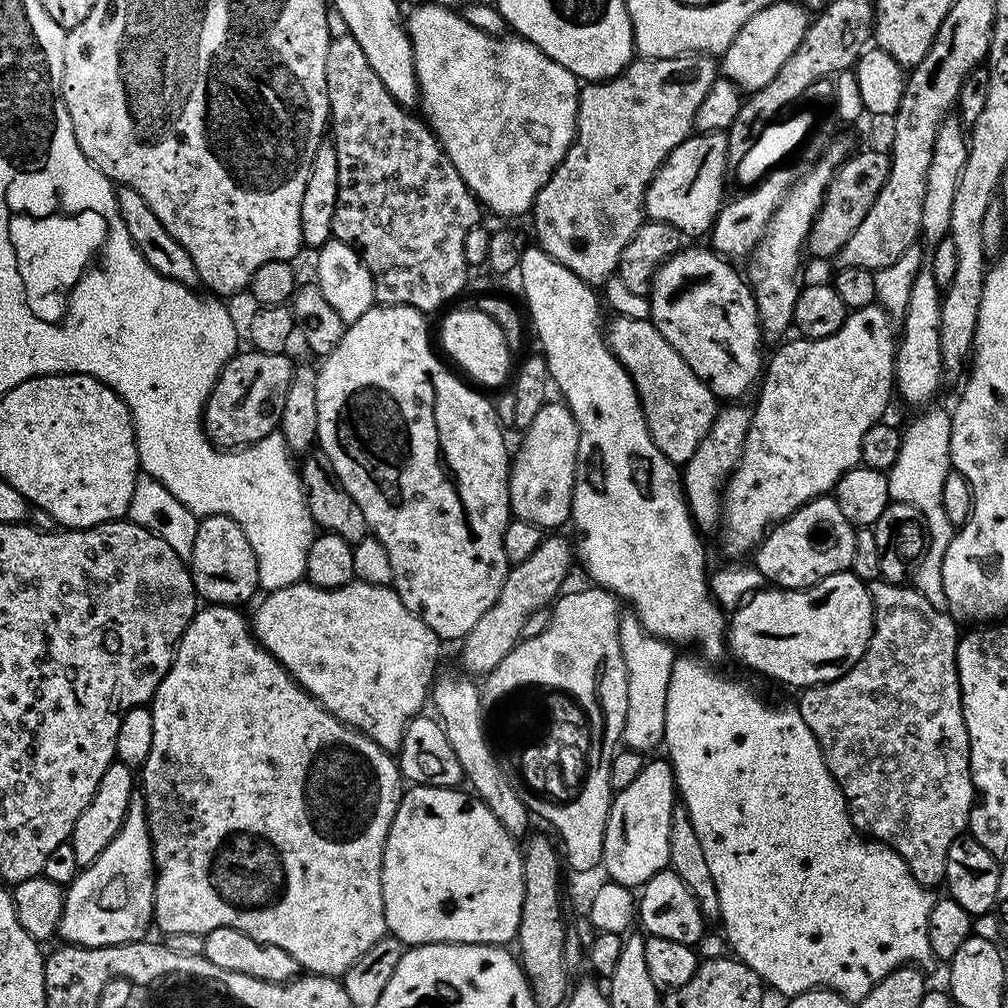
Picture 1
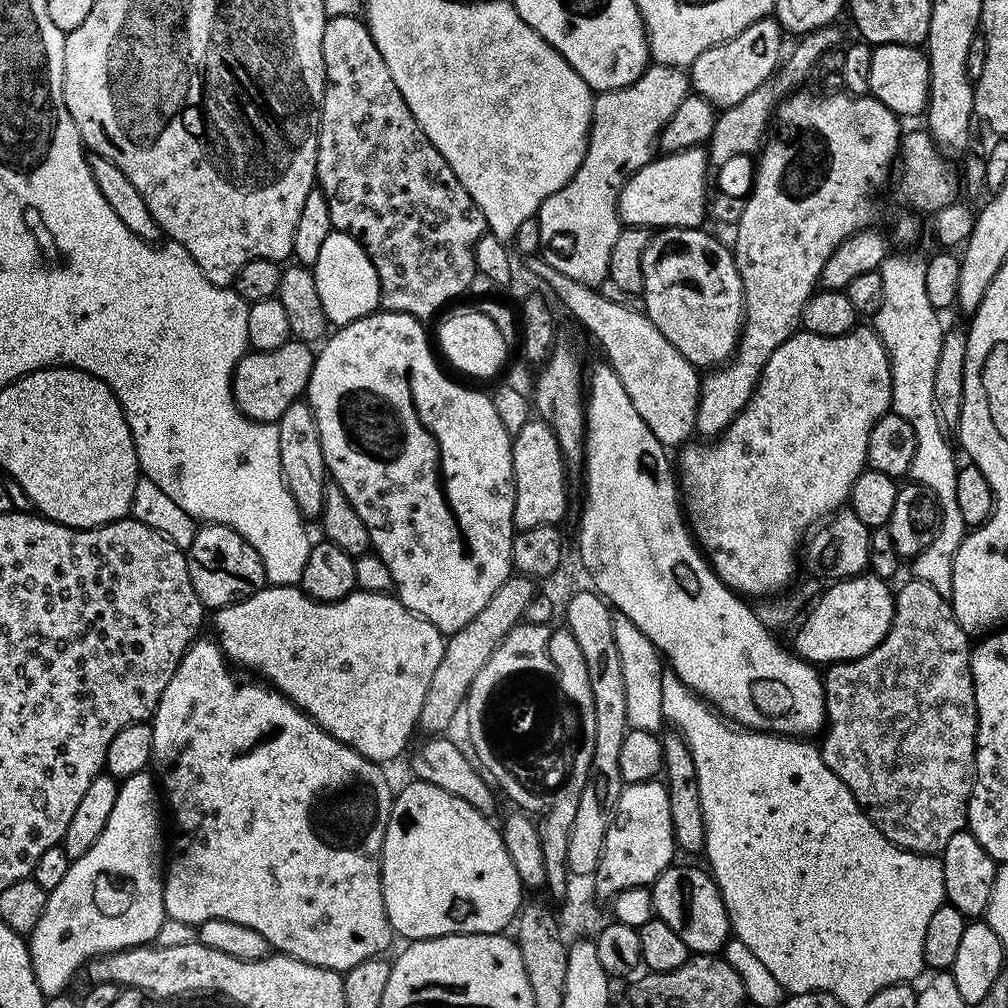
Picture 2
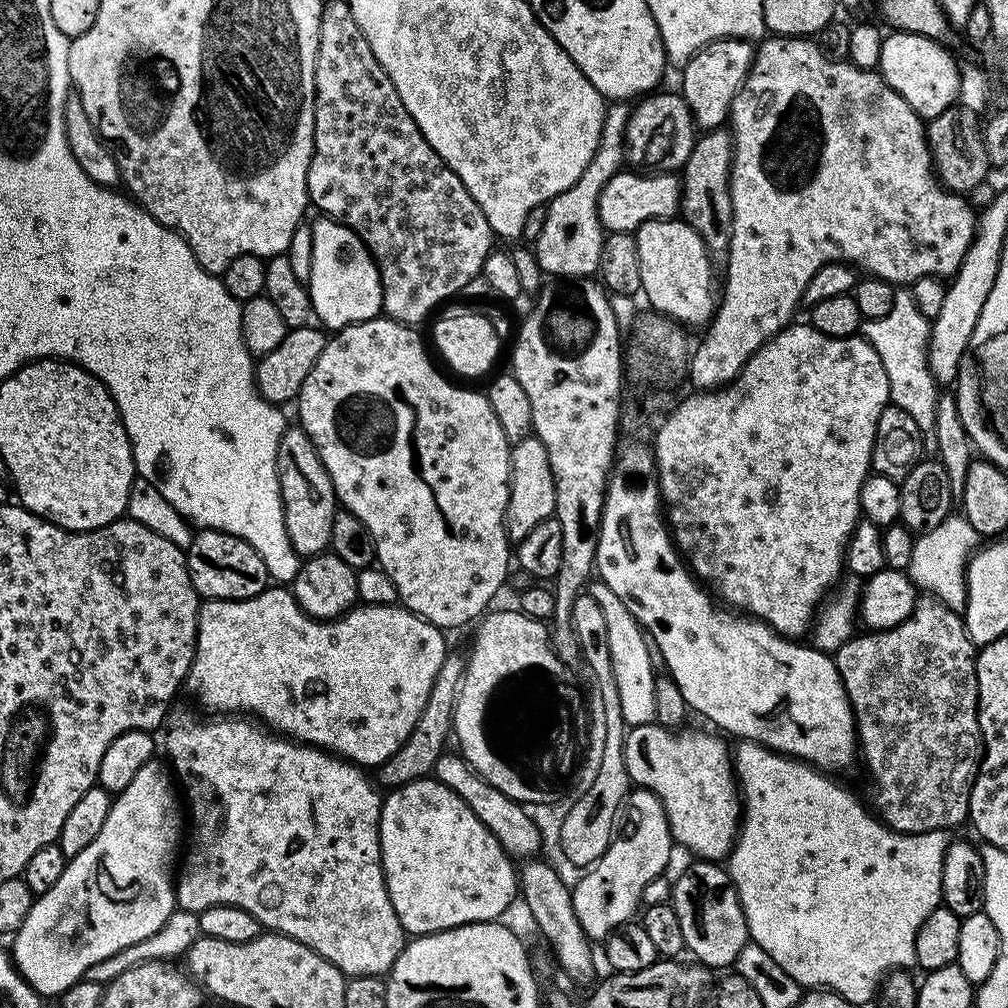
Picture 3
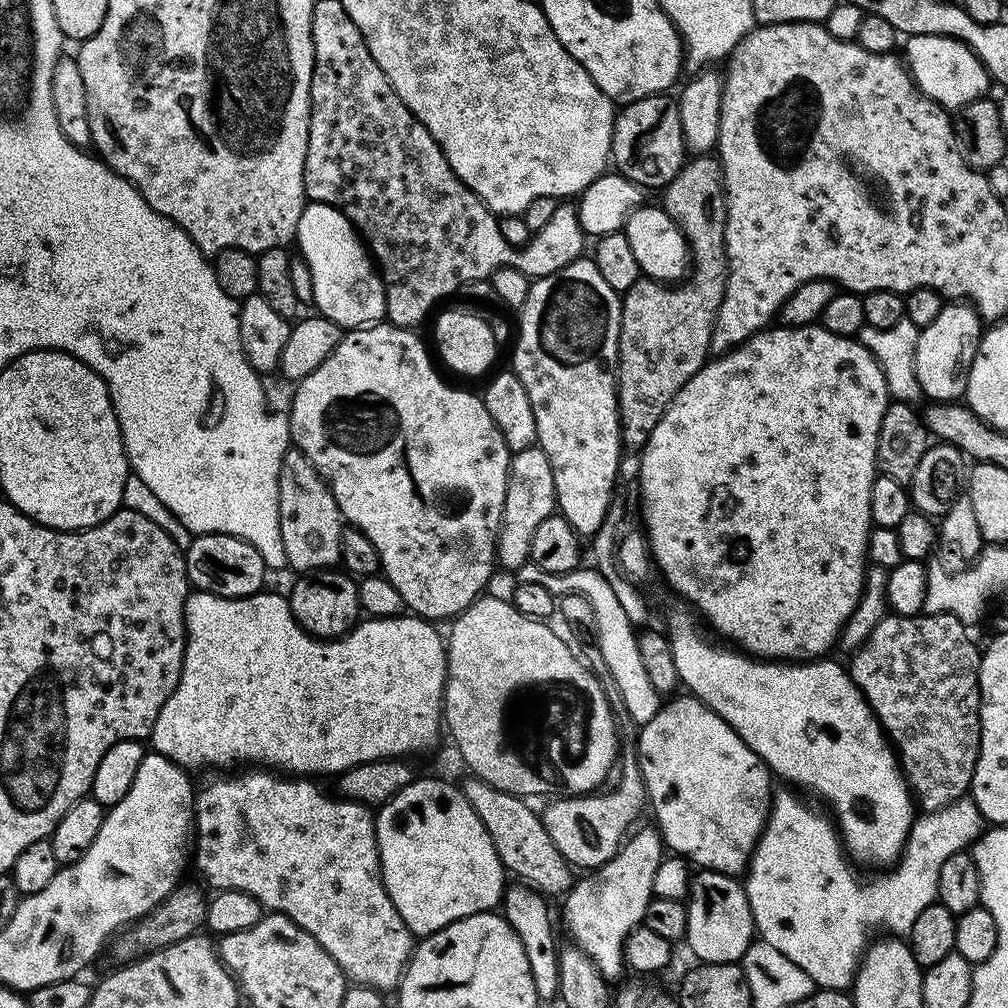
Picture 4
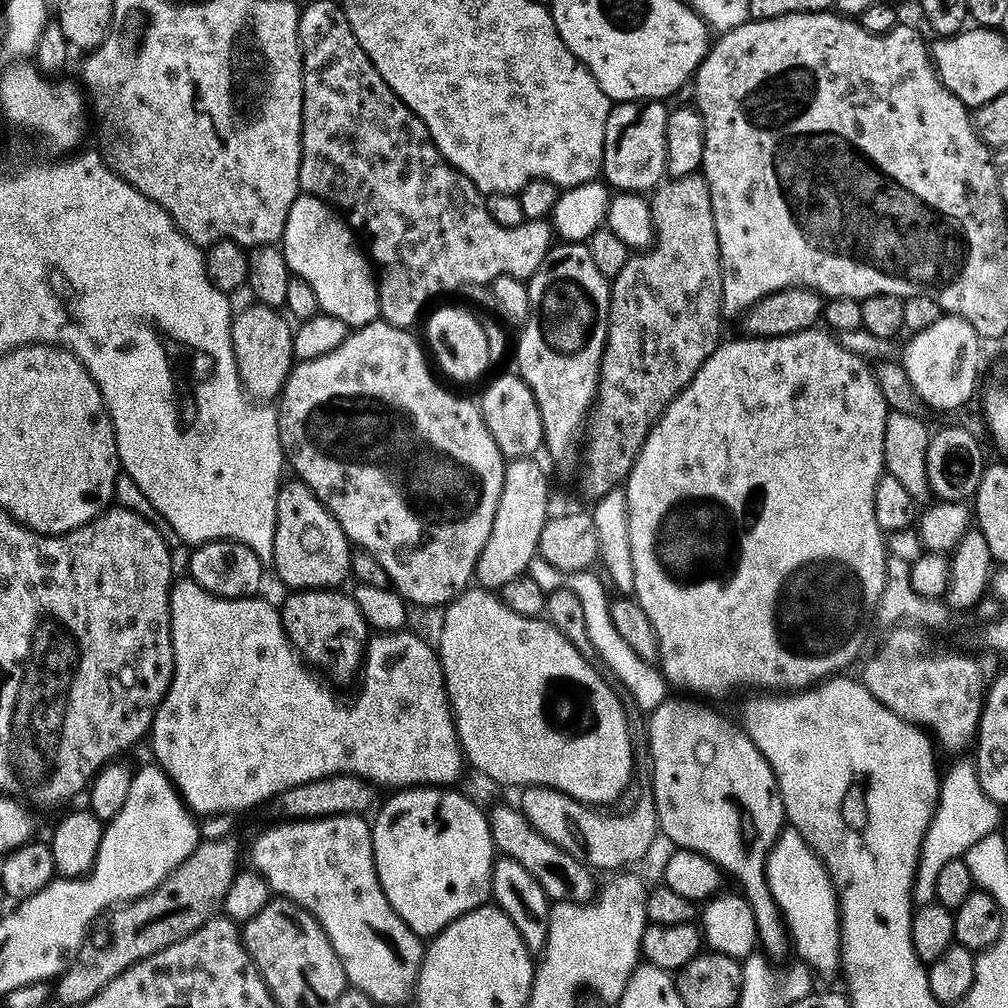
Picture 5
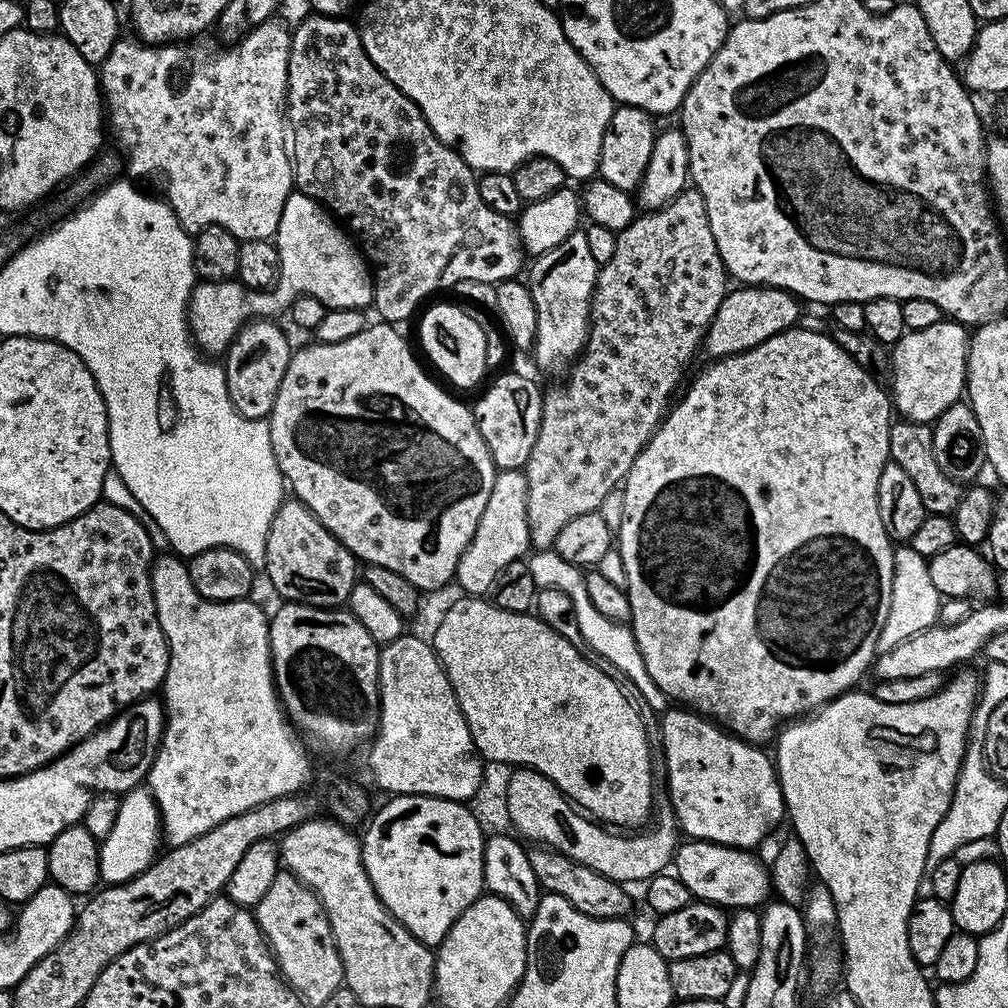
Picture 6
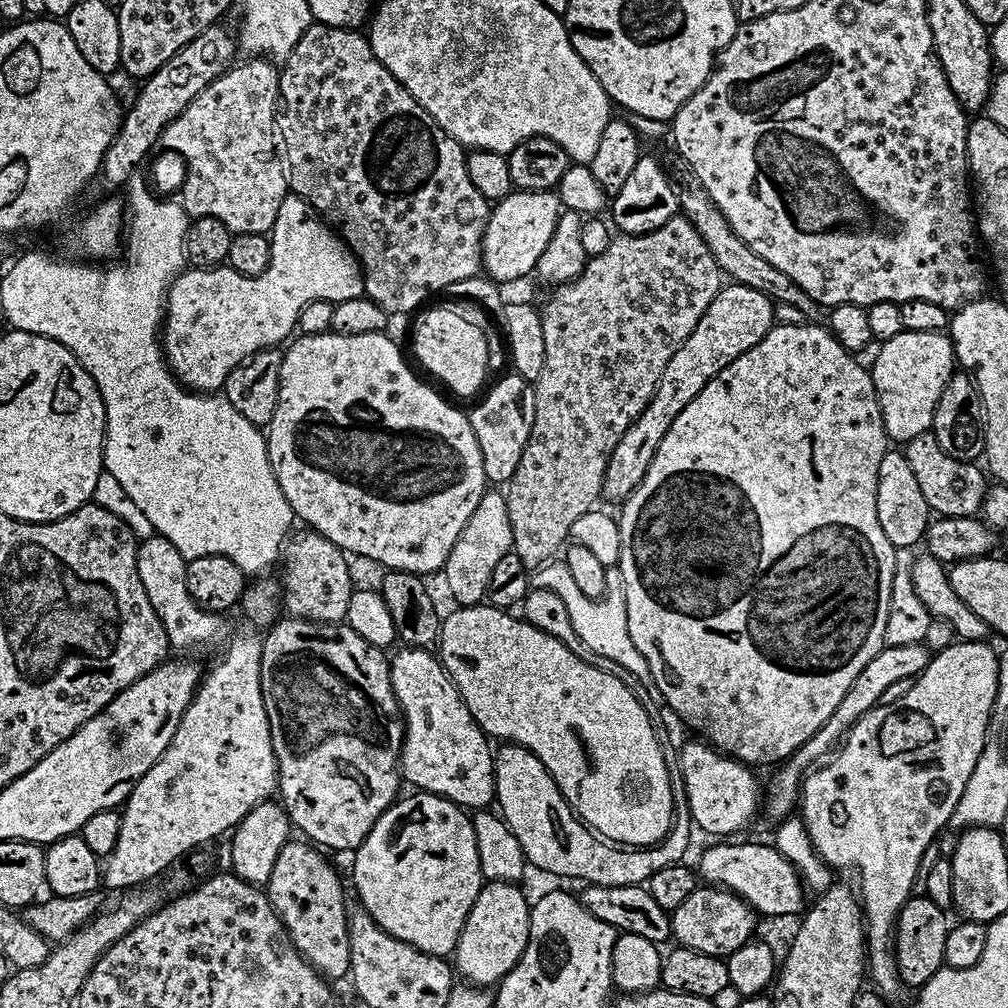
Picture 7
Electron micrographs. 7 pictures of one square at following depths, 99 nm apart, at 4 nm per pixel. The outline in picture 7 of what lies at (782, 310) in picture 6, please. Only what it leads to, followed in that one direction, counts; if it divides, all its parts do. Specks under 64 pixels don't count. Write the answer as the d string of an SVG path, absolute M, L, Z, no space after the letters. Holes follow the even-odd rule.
M735 282L725 283L721 287L714 302L706 306L706 314L698 318L698 326L690 334L690 338L686 338L686 342L682 342L682 346L674 350L674 358L666 362L666 370L662 370L662 378L658 378L656 392L650 398L646 410L642 410L630 430L622 434L622 442L614 446L604 475L602 496L605 501L627 500L630 493L644 480L646 470L674 418L678 418L678 414L682 414L682 410L690 406L690 402L702 391L706 382L710 382L710 378L730 366L730 362L734 362L738 354L746 354L750 346L758 346L758 342L762 342L762 338L774 326L775 320L774 302L764 292L750 290L750 286Z

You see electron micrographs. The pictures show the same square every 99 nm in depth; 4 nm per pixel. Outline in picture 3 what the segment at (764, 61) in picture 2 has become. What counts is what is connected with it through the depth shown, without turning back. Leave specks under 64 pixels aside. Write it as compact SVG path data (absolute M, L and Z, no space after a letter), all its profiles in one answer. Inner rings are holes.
M715 40L698 50L682 69L678 91L684 97L693 121L700 130L725 127L734 98L740 92L748 71L752 69L754 48L746 40Z

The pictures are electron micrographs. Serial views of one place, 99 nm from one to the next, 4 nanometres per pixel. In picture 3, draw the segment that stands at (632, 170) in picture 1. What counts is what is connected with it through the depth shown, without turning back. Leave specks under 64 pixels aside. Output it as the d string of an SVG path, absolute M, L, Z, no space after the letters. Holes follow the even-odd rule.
M624 102L607 105L600 145L594 158L590 158L586 170L582 170L582 178L578 178L574 186L548 201L545 225L541 236L534 241L534 251L541 273L548 275L549 272L552 275L549 277L552 278L592 278L599 273L606 229L602 226L598 214L598 198L606 182L625 167L624 135L629 111L629 105Z

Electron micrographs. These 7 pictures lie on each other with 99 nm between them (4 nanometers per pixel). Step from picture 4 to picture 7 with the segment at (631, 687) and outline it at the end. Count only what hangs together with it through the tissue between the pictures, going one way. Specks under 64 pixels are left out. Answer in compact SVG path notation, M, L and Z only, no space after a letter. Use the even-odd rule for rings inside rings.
M553 562L545 564L543 568L535 569L531 573L530 584L532 588L545 588L558 594L558 598L562 598L578 638L582 638L582 642L586 642L586 646L590 646L594 654L603 654L605 658L626 666L626 670L632 671L642 681L642 686L646 686L646 690L656 692L656 683L650 674L650 666L630 638L630 630L626 622L626 594L619 583L609 583L605 594L596 600L582 594L565 563Z

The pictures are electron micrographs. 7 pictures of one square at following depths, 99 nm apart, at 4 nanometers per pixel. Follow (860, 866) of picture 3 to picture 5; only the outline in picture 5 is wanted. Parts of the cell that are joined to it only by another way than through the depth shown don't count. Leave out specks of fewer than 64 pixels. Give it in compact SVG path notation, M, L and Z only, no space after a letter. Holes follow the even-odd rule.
M960 758L949 772L945 771L940 786L940 802L936 806L936 813L932 815L932 821L928 824L928 835L920 847L920 865L916 872L918 879L914 884L914 900L917 905L930 904L935 901L936 891L934 882L946 866L946 862L958 860L964 857L966 850L986 838L986 834L997 831L1001 826L1001 805L995 804L982 790L982 786L976 777L976 766L971 759ZM788 826L780 833L768 856L764 875L768 878L770 894L774 894L774 902L778 902L780 911L784 913L784 924L788 927L791 947L800 955L797 957L817 977L839 973L842 968L840 906L836 887L816 851L804 841L802 834L798 834L795 828Z

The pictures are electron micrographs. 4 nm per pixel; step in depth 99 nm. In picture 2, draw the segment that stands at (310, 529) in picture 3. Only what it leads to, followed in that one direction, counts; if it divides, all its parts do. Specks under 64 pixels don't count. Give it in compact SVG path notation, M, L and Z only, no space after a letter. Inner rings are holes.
M303 399L286 406L286 414L282 414L282 418L276 424L276 429L278 430L280 469L301 517L319 517L324 509L324 489L329 487L330 477L328 466L324 462L318 426L311 406Z

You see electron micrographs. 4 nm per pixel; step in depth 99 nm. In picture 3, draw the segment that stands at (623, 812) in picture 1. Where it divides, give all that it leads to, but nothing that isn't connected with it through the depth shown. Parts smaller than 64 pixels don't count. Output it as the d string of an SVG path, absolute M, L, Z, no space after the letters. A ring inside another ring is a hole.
M636 786L629 791L624 797L624 803L620 805L618 820L618 835L604 851L602 858L587 869L585 877L578 882L576 888L572 889L574 914L578 914L578 922L582 926L584 935L592 942L603 941L619 924L629 923L637 915L644 899L646 886L654 878L665 875L664 867L672 856L672 848L674 849L672 831L668 828L668 819L662 802L648 789Z

